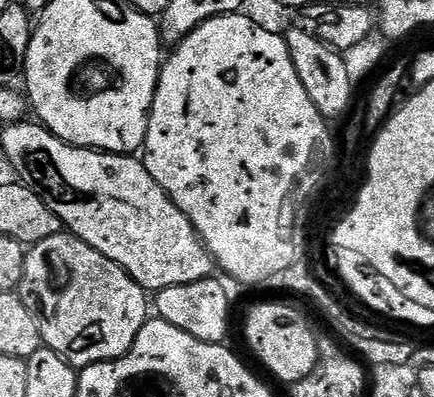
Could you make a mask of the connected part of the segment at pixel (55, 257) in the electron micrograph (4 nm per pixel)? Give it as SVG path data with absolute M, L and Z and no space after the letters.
M70 232L49 236L49 240L41 240L27 250L25 272L17 293L25 308L33 312L44 347L57 352L76 368L124 358L149 317L148 291L138 286L116 262L101 256L97 248L89 248L89 244Z

